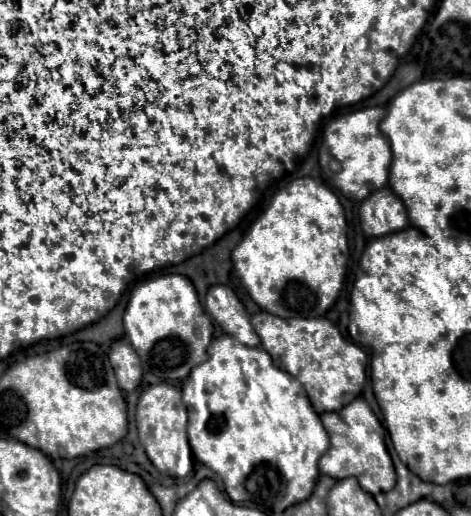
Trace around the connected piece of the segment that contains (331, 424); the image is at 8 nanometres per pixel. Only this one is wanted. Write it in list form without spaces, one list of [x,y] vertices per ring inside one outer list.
[[[362,397],[340,411],[322,413],[320,419],[330,435],[330,449],[320,457],[318,463],[324,475],[330,475],[334,479],[356,477],[360,486],[372,495],[390,491],[394,487],[396,473],[386,447],[384,427]]]

